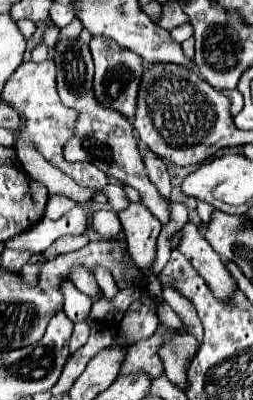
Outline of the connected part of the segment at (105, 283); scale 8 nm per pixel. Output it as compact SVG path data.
M97 267L94 276L105 297L113 298L119 292L116 282L106 269Z

